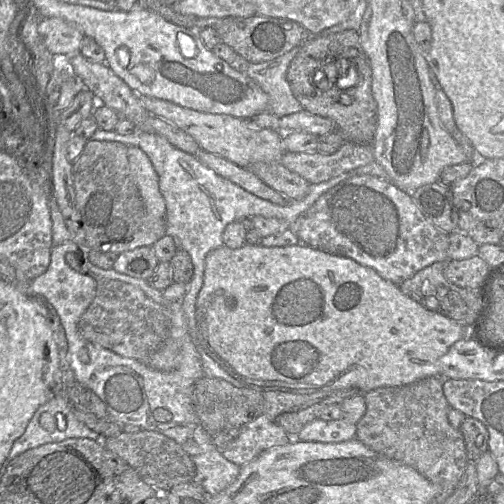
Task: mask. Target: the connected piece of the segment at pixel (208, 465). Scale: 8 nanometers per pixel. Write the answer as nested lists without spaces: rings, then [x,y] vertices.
[[[219,449],[193,457],[196,467],[195,481],[206,492],[214,496],[231,485],[239,475],[240,466],[227,460]]]

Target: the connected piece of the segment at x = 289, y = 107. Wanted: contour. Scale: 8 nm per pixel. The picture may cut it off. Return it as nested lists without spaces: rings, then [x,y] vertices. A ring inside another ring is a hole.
[[[300,46],[273,60],[248,64],[246,74],[268,95],[267,111],[279,118],[303,110],[287,80],[289,66],[299,51]]]

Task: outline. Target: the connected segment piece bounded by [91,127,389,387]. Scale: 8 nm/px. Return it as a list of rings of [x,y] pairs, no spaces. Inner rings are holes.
[[[136,127],[135,131],[129,135],[118,134],[115,130],[105,131],[98,128],[92,135],[91,140],[118,141],[128,147],[137,146],[150,158],[159,177],[159,188],[166,203],[166,234],[169,234],[176,240],[178,248],[184,249],[190,255],[194,266],[193,277],[187,285],[186,294],[181,301],[188,326],[188,334],[191,336],[191,340],[200,355],[203,374],[207,377],[223,379],[237,387],[244,386],[241,386],[236,379],[223,370],[196,343],[196,300],[203,285],[205,259],[210,251],[223,245],[223,232],[227,225],[234,221],[250,220],[254,216],[263,216],[277,218],[290,226],[322,194],[347,178],[360,175],[372,175],[389,180],[384,168],[374,160],[367,165],[343,173],[328,181],[311,184],[309,192],[304,198],[296,201],[288,201],[288,204],[280,206],[255,196],[239,185],[218,175],[208,166],[201,163],[195,155],[176,148],[164,136],[147,133]]]

